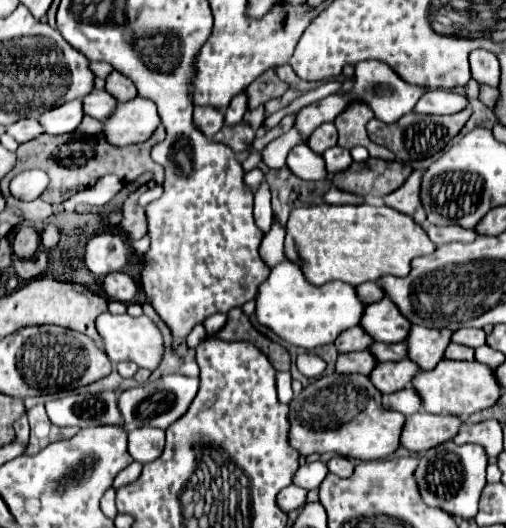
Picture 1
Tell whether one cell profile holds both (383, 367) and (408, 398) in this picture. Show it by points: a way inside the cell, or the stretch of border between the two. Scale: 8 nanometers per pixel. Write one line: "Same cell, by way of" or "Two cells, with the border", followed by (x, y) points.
Two cells, with the border (383, 395), (391, 394), (392, 392), (399, 392), (400, 390), (403, 390), (404, 388), (413, 385)

